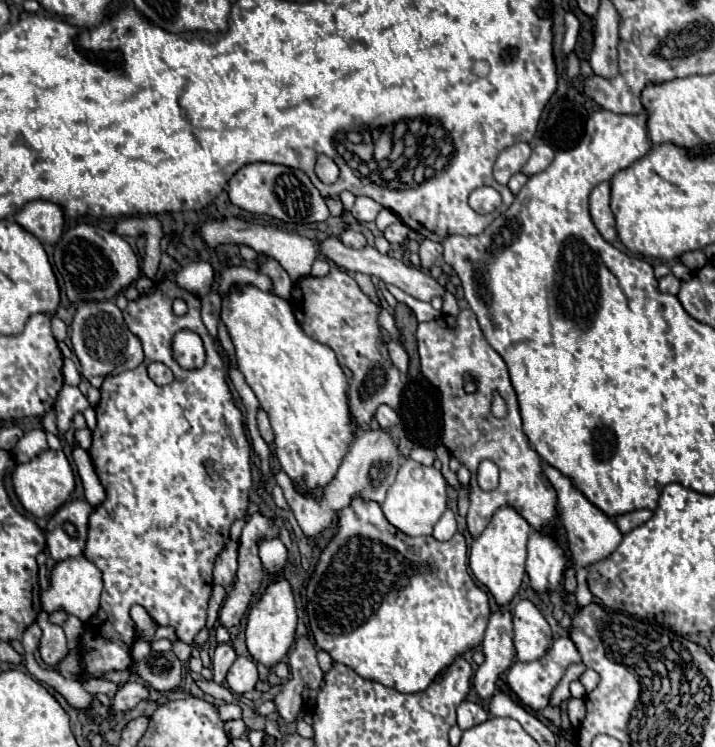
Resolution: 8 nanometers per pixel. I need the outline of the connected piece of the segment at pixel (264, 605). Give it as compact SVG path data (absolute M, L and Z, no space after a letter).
M277 574L271 578L259 602L249 610L247 626L245 626L247 650L255 662L271 668L287 656L291 644L295 642L295 630L297 630L297 612L295 612L293 592L291 592L289 582L283 578L283 574Z

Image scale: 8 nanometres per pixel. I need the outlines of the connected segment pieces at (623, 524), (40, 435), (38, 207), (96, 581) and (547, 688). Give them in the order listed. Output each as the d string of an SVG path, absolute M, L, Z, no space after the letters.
M633 510L633 512L629 512L629 514L617 516L617 518L615 518L615 524L617 524L617 528L619 528L623 534L629 534L633 528L645 524L651 516L653 516L651 510Z
M35 428L17 442L17 446L13 448L13 458L15 458L15 462L29 462L43 450L47 450L45 432L41 428Z
M29 202L17 214L15 222L45 244L55 244L63 232L63 210L53 202Z
M85 556L67 558L61 562L55 562L51 570L49 588L41 592L41 606L47 614L55 610L65 610L67 614L75 614L81 622L87 622L97 612L101 590L103 590L101 572L97 570L97 566L93 566L93 562L89 562Z
M559 638L553 642L553 646L545 654L545 658L539 658L535 662L515 662L507 672L507 684L525 706L539 712L549 704L549 696L551 696L553 688L557 686L557 682L563 678L567 666L571 666L571 664L581 664L581 656L569 638Z

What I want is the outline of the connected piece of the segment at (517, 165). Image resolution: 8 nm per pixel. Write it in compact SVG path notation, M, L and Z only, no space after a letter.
M517 142L517 144L505 148L505 150L499 154L499 158L495 160L495 166L493 166L493 176L495 176L495 180L497 180L499 184L507 184L509 178L511 178L513 174L517 174L517 172L521 170L521 166L527 162L529 154L531 154L531 148L529 148L529 144L525 144L525 142Z

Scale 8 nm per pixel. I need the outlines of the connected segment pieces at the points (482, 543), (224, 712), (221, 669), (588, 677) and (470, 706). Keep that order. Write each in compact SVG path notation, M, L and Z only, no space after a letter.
M503 506L495 512L485 532L473 540L469 550L469 568L473 576L489 590L489 594L495 598L499 606L507 606L525 576L525 556L527 556L527 540L529 540L531 526L513 510L511 506Z
M215 704L215 708L217 708L217 712L219 712L223 722L239 720L243 716L243 710L241 710L239 704Z
M217 644L215 652L213 652L213 680L215 682L225 680L225 674L229 672L235 658L237 658L237 654L231 644Z
M585 670L581 676L579 676L579 682L585 686L587 692L591 692L597 684L599 684L599 674L595 670Z
M461 702L459 708L457 708L457 726L461 730L467 730L471 726L477 726L481 722L485 722L489 718L489 714L485 712L485 708L481 704L475 704L475 702Z

